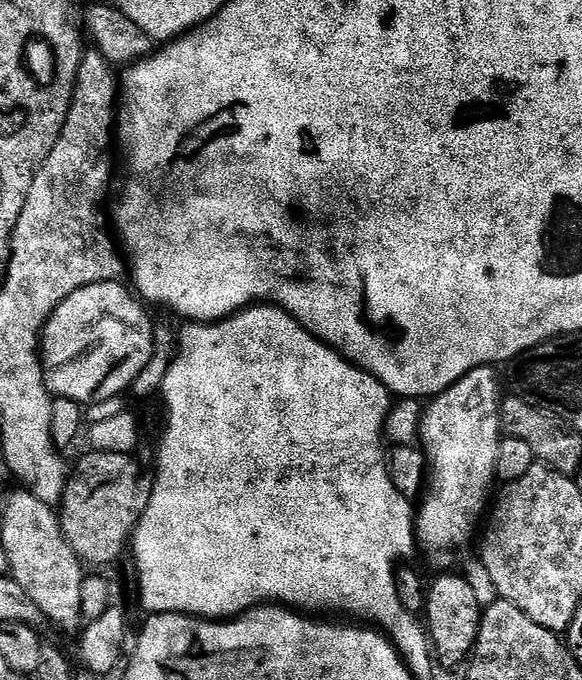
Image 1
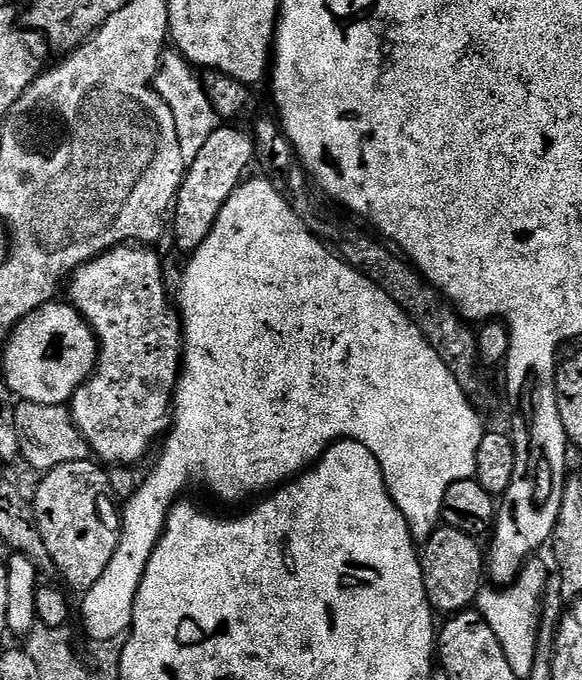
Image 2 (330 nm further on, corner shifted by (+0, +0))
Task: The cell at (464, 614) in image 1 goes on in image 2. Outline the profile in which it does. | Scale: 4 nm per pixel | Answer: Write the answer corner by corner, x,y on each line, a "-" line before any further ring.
447,526
437,527
432,536
426,541
422,548
422,559
420,565
424,571
424,585
428,601
437,613
455,614
471,609
475,605
476,597
486,580
486,552
479,548
477,537
462,534
462,530
454,530

